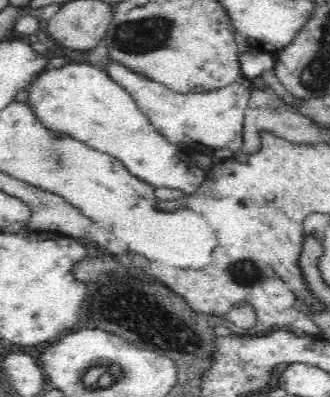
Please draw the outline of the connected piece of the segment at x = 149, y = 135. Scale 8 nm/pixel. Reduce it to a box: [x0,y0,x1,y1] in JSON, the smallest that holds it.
[26,63,206,194]

